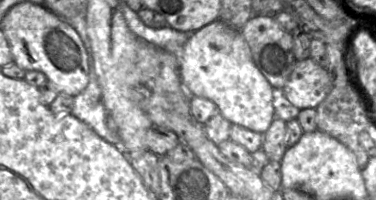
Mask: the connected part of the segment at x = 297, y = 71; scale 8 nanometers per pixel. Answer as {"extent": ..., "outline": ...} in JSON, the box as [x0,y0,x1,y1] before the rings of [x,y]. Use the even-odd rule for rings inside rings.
{"extent":[281,58,333,108],"outline":[[[307,58],[296,61],[289,78],[281,89],[284,97],[295,107],[316,108],[333,87],[327,69]]]}

